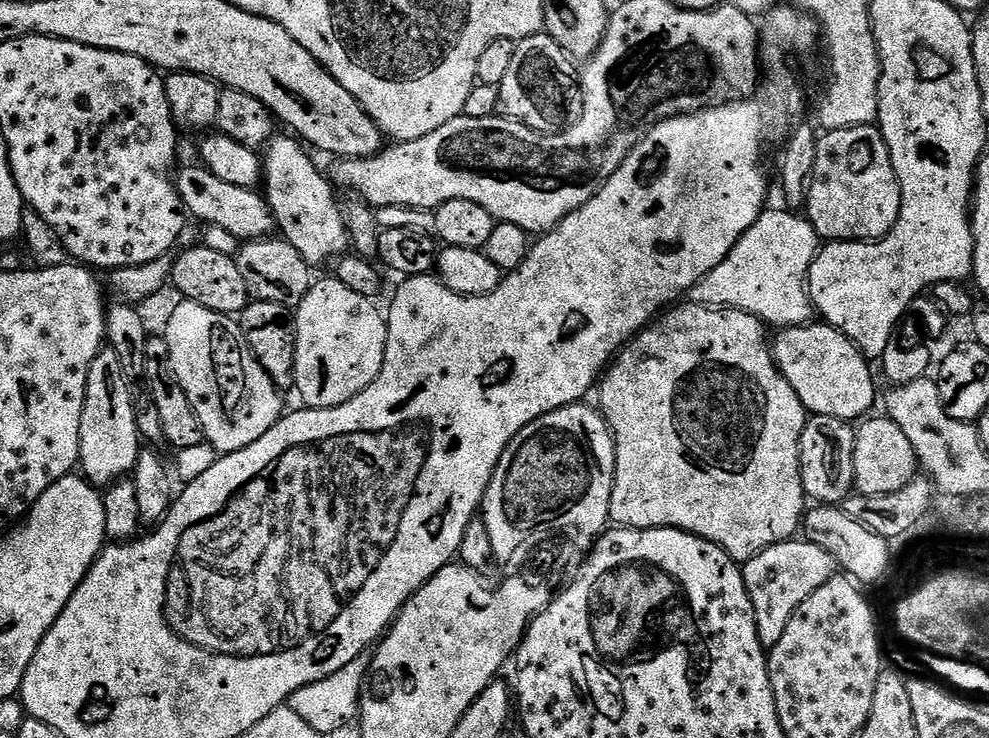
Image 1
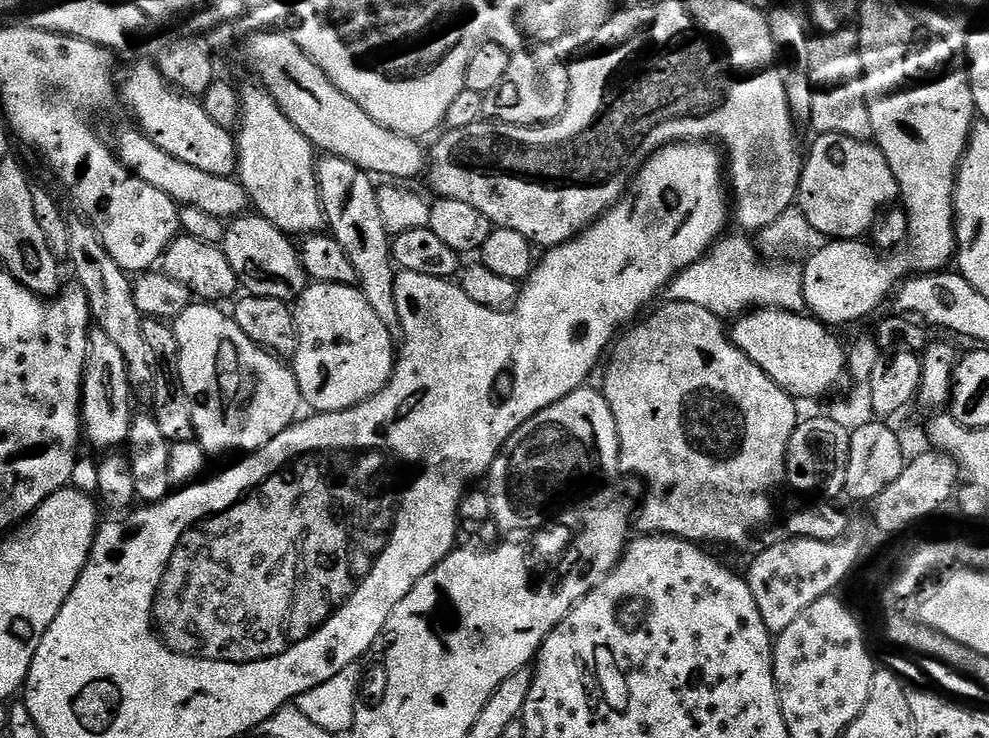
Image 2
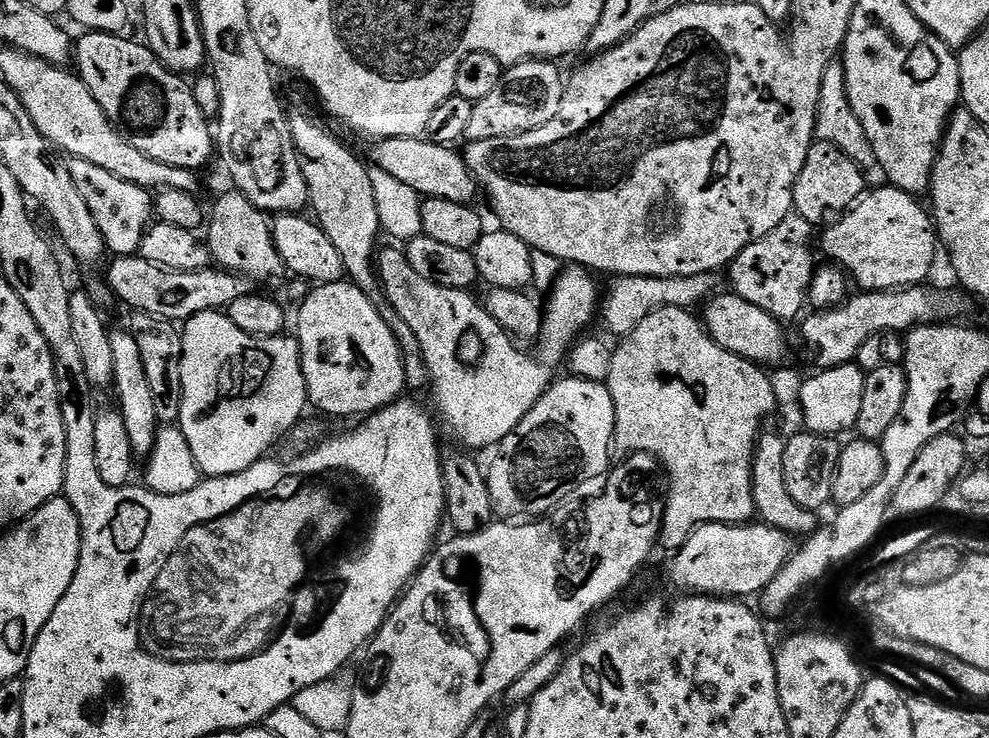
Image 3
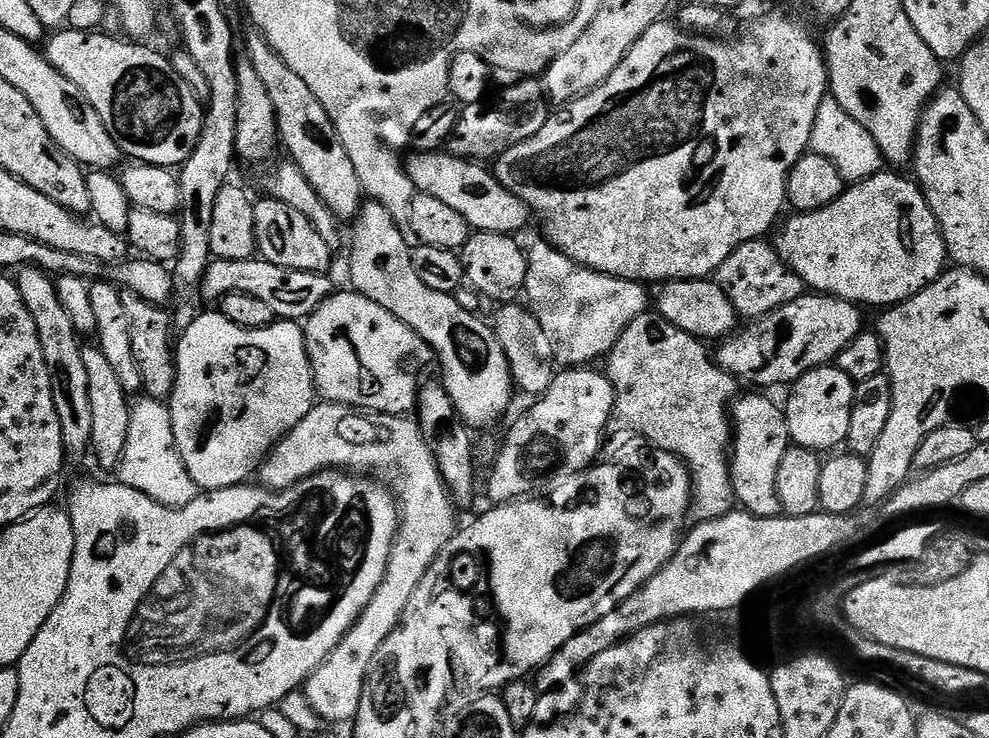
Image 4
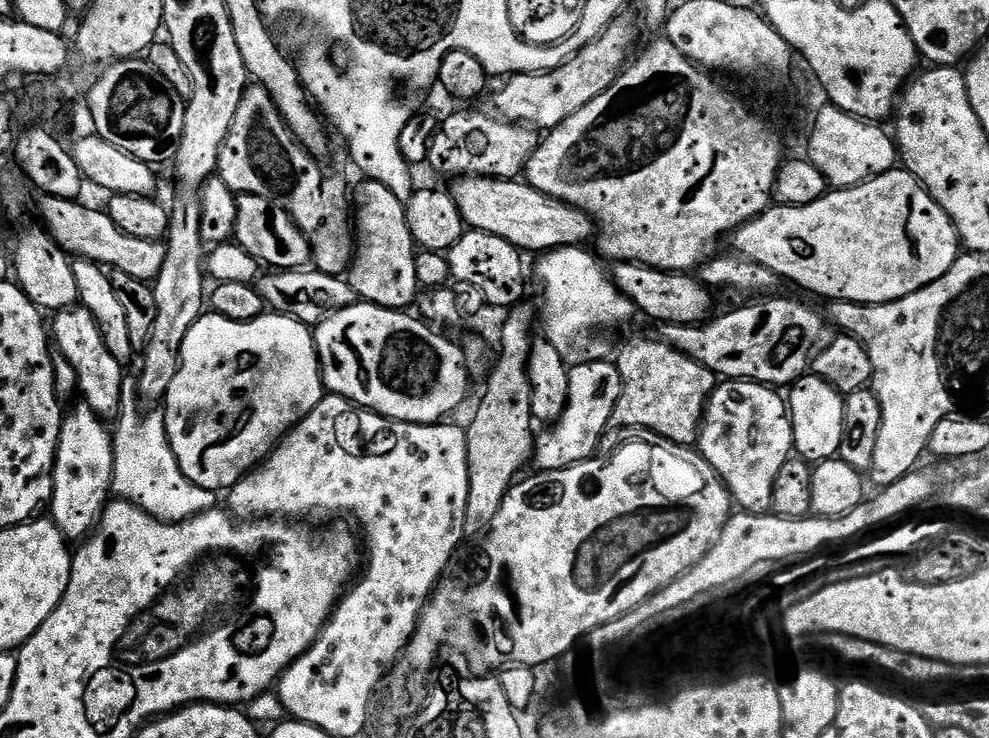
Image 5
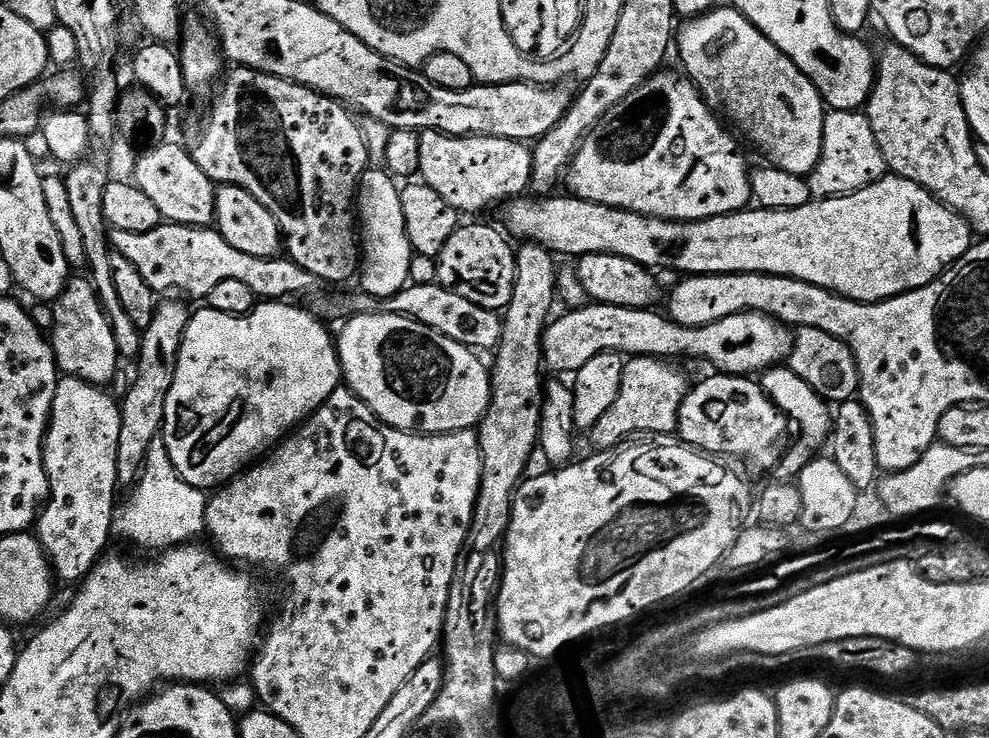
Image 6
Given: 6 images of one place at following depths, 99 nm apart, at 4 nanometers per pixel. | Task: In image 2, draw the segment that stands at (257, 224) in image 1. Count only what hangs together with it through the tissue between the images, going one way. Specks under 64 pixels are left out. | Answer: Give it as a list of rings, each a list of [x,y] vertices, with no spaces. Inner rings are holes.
[[[129,126],[129,128],[124,128],[117,134],[116,144],[114,140],[114,151],[120,157],[121,162],[135,176],[142,178],[142,182],[154,186],[154,190],[162,190],[162,194],[166,194],[180,208],[203,210],[205,214],[214,214],[214,218],[225,222],[231,221],[235,217],[243,216],[249,211],[250,201],[239,179],[232,176],[206,174],[203,170],[198,170],[195,166],[188,165],[187,162],[181,162],[178,158],[174,158],[174,154],[166,154],[166,150],[158,150],[158,146],[154,146],[154,142],[150,142],[150,138],[146,138],[144,133],[135,127]]]

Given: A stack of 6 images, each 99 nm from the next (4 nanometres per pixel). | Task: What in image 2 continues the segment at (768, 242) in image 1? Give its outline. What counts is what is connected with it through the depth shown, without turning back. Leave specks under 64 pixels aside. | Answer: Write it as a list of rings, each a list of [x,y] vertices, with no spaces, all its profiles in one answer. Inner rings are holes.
[[[742,234],[735,235],[718,240],[698,263],[680,272],[666,289],[667,299],[693,303],[721,318],[757,308],[781,308],[784,312],[803,313],[803,269],[792,264],[794,262],[768,264],[751,239]]]

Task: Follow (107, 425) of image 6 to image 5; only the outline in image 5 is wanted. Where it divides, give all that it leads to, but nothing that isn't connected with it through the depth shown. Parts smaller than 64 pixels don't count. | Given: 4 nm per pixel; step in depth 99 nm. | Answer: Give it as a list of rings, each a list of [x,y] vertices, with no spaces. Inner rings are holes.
[[[86,406],[79,407],[63,417],[60,441],[56,444],[56,464],[52,468],[50,516],[69,542],[83,541],[95,529],[112,492],[113,433],[96,413]]]

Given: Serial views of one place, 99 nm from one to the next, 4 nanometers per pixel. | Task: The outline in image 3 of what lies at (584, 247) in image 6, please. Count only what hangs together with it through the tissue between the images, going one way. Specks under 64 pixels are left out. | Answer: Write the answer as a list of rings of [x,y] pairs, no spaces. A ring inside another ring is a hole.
[[[403,136],[393,140],[381,140],[378,146],[372,152],[371,163],[381,168],[392,180],[397,180],[401,189],[416,192],[422,198],[433,196],[434,198],[446,198],[450,202],[462,202],[463,204],[472,204],[475,201],[478,185],[476,179],[470,174],[463,157],[459,151],[455,152],[455,147],[446,144],[435,144],[427,138],[418,136]],[[883,187],[873,192],[871,189],[843,215],[833,219],[823,229],[824,237],[820,240],[825,254],[832,259],[829,261],[843,269],[854,284],[856,279],[855,287],[865,292],[894,292],[897,288],[923,285],[936,264],[938,237],[929,209],[925,205],[923,208],[913,193]]]

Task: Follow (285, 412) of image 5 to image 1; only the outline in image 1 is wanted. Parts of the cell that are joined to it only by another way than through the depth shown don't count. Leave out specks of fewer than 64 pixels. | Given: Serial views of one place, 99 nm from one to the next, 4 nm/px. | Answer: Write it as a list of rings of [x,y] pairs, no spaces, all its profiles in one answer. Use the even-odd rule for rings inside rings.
[[[181,299],[179,303],[162,329],[174,374],[178,374],[186,398],[190,398],[190,406],[198,414],[205,441],[220,454],[242,450],[258,442],[266,430],[280,421],[284,400],[272,396],[273,389],[267,383],[256,385],[252,381],[253,361],[244,360],[244,332],[231,315],[215,312],[193,300]]]

